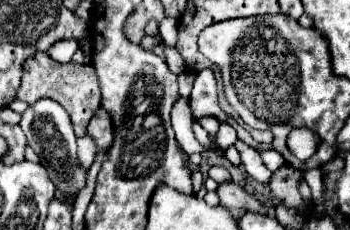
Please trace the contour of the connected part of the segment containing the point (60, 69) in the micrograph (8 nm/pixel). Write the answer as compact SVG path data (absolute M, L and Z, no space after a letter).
M35 54L23 64L23 80L21 88L17 90L17 98L35 104L39 98L53 98L59 104L65 106L65 110L71 114L71 122L75 128L75 136L81 138L87 132L87 124L93 118L95 110L101 104L101 94L99 94L99 80L95 78L93 66L87 64L75 64L75 62L55 62L47 54Z

